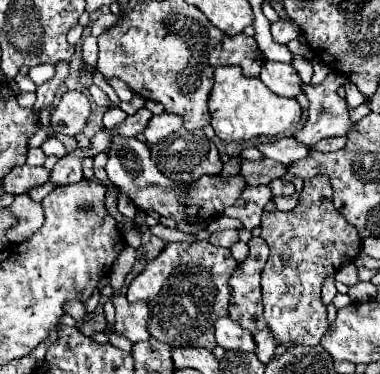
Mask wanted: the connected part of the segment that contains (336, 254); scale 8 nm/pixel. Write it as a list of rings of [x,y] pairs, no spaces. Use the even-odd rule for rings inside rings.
[[[316,175],[314,179],[308,179],[306,183],[304,183],[304,189],[302,189],[302,193],[300,193],[300,201],[298,201],[298,205],[296,205],[296,209],[292,209],[292,211],[286,211],[286,213],[282,213],[282,211],[264,211],[264,215],[262,215],[262,239],[268,243],[268,247],[270,247],[270,257],[268,257],[268,261],[266,261],[266,267],[264,267],[264,271],[262,271],[262,295],[264,295],[264,317],[266,317],[266,321],[268,321],[268,327],[270,327],[270,331],[274,333],[274,337],[280,341],[280,345],[284,345],[284,347],[296,347],[296,345],[318,345],[320,343],[320,339],[322,339],[322,335],[328,331],[328,321],[326,321],[326,307],[324,307],[324,303],[322,303],[322,299],[320,299],[320,287],[322,287],[322,283],[328,279],[328,277],[334,277],[336,275],[336,271],[344,265],[344,263],[348,263],[348,261],[354,261],[356,257],[358,257],[358,253],[360,253],[360,235],[358,235],[358,231],[356,231],[356,227],[352,227],[336,209],[334,209],[334,205],[332,205],[332,187],[330,187],[330,181],[328,181],[328,177],[324,177],[324,175]]]

